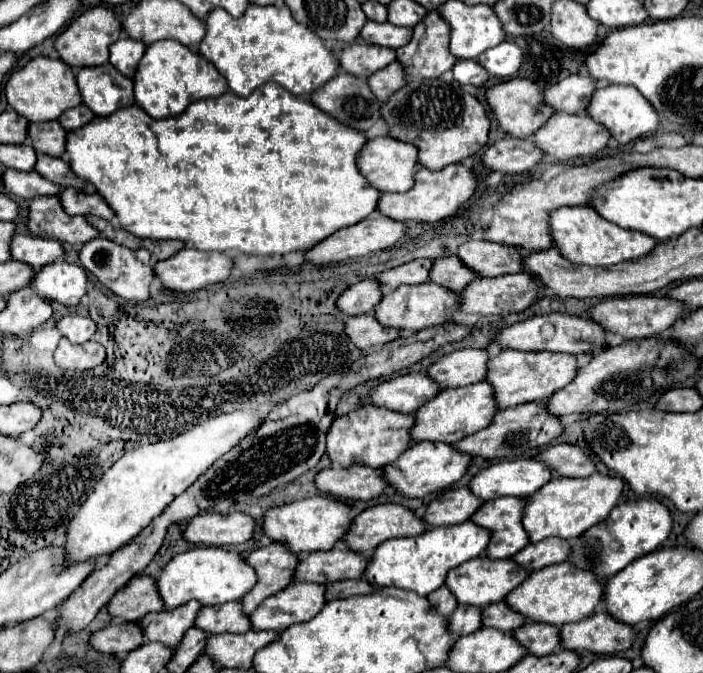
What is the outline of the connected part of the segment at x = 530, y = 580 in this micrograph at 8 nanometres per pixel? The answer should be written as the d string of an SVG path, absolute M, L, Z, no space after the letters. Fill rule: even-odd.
M563 562L563 564L553 564L537 572L531 572L521 586L517 586L515 590L511 590L511 594L505 596L503 602L513 612L521 614L531 622L563 626L591 616L601 604L601 594L603 594L601 582L593 582L589 574L581 574L581 570L573 570L573 566Z

